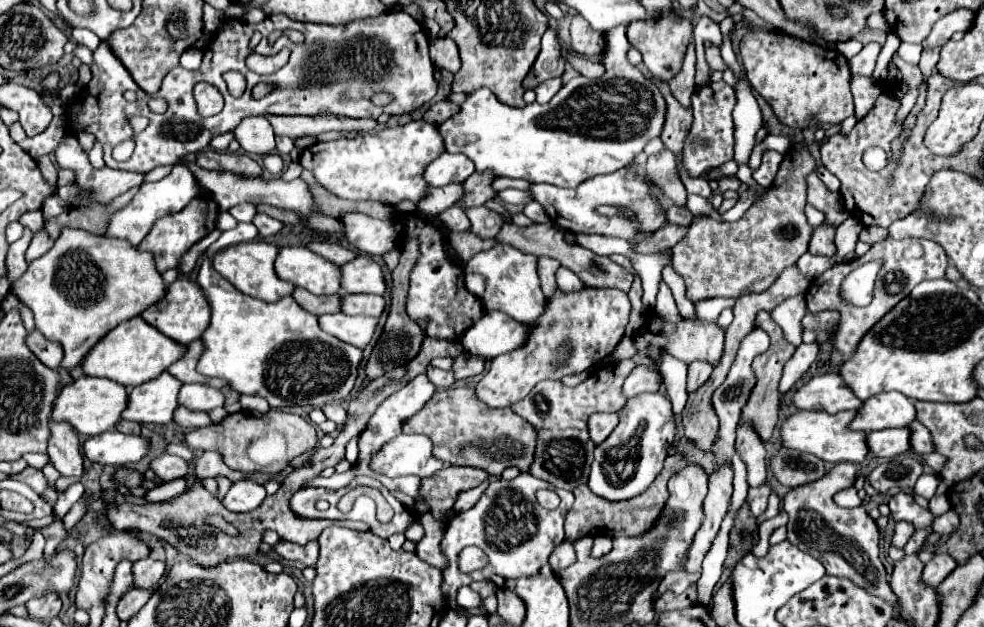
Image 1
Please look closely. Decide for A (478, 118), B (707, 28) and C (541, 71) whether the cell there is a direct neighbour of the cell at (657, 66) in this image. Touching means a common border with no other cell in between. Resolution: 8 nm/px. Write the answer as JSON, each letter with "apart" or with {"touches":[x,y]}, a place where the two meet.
{"A":{"touches":[627,38]},"B":{"touches":[692,33]},"C":"apart"}

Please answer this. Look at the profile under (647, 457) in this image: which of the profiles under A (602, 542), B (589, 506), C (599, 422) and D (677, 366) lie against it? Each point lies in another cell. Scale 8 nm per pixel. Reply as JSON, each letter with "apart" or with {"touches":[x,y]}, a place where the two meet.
{"A":"apart","B":{"touches":[629,497]},"C":{"touches":[612,430]},"D":{"touches":[671,405]}}

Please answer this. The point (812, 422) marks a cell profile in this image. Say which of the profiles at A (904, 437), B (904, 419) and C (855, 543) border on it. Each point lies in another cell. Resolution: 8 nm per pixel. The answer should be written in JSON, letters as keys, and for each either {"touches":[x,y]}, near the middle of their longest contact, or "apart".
{"A":{"touches":[867,443]},"B":{"touches":[856,429]},"C":{"touches":[846,461]}}

